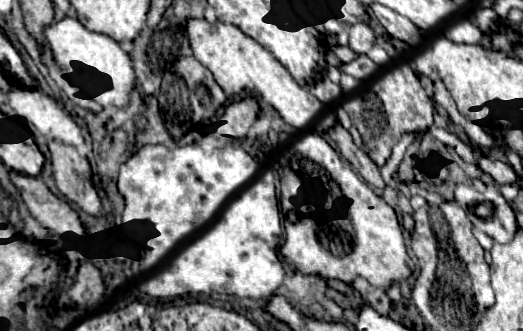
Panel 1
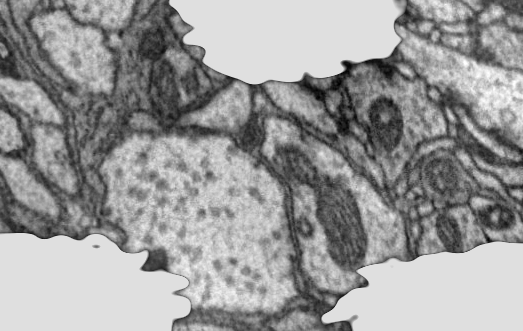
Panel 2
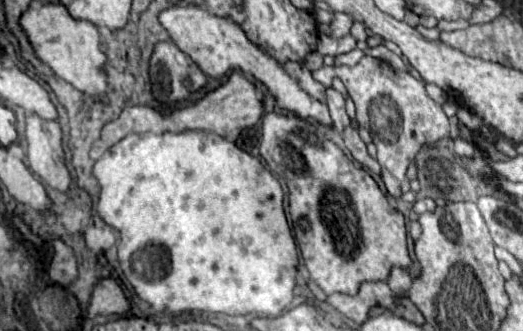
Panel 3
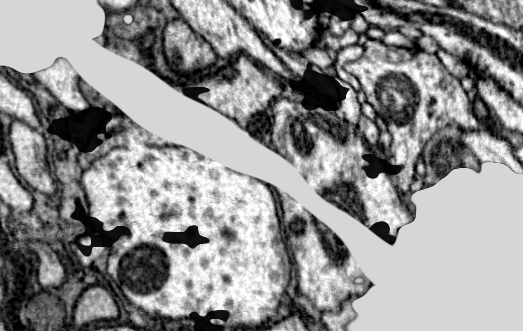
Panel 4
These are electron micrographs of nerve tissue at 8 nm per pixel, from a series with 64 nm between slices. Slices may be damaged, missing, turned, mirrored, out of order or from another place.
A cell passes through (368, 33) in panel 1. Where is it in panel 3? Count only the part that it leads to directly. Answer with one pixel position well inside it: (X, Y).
(342, 25)

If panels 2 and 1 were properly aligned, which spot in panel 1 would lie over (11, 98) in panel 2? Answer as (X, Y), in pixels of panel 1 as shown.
(19, 107)

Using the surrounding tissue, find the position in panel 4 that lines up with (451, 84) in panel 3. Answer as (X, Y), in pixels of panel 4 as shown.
(473, 56)

